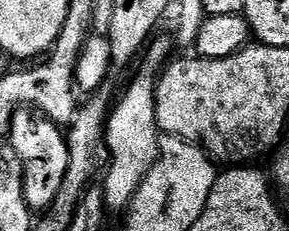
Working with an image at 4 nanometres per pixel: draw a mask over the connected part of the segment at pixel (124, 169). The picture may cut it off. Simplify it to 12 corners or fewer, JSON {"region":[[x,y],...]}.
{"region":[[156,37],[107,115],[106,209],[126,211],[159,159]]}

